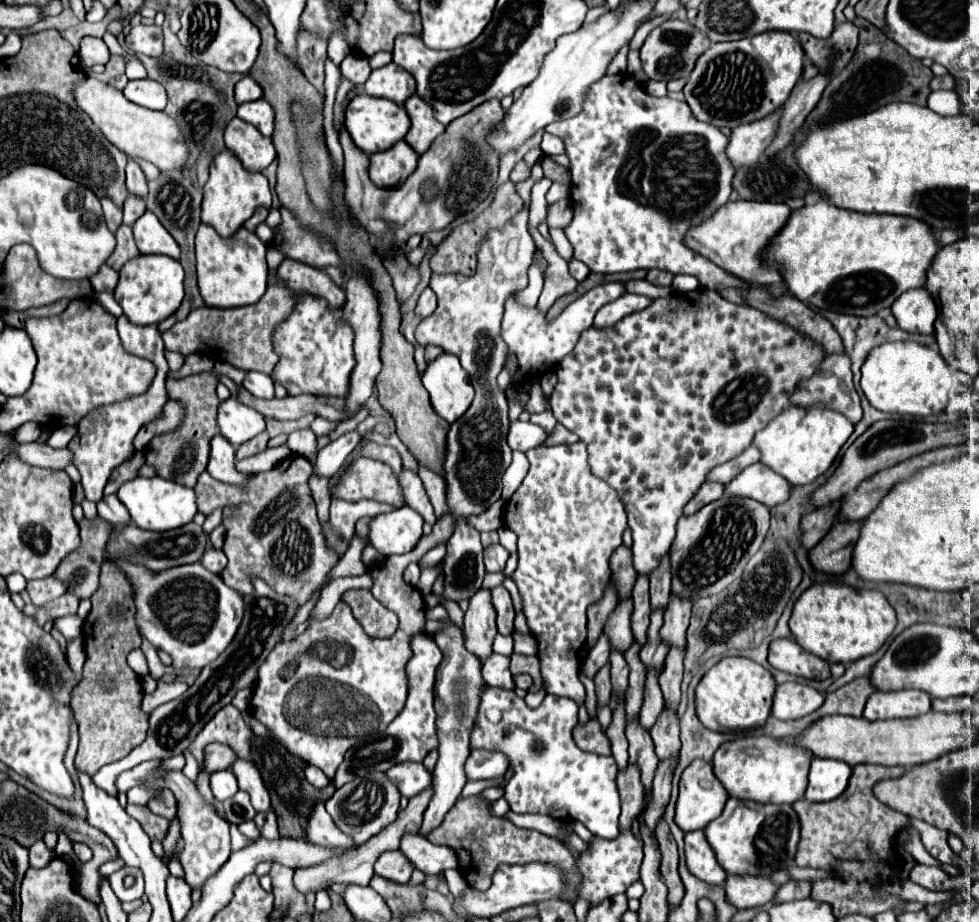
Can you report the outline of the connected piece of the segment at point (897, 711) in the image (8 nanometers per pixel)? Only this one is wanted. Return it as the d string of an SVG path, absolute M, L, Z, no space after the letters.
M875 691L869 695L863 717L877 719L901 719L919 717L931 711L931 697L925 691Z

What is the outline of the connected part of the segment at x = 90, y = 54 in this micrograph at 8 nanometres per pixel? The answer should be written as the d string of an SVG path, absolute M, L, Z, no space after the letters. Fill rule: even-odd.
M83 37L81 39L81 59L85 61L87 67L101 63L105 65L109 61L109 49L103 39L97 37Z

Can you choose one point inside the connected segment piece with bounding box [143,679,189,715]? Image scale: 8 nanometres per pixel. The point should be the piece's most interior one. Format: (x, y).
(165, 692)

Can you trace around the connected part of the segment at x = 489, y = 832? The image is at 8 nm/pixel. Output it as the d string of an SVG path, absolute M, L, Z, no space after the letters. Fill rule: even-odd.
M471 795L471 797L461 797L457 803L451 807L449 815L445 815L443 823L429 831L425 835L431 843L439 843L445 847L451 847L457 853L459 859L459 873L467 881L469 887L477 891L485 891L487 885L491 885L493 871L497 869L499 863L531 863L531 861L551 861L557 867L565 869L565 879L569 883L569 891L565 897L573 897L573 889L579 883L579 873L575 871L575 859L571 851L553 837L547 837L539 831L531 829L521 829L515 827L509 819L497 817L491 813L491 803L485 801L481 795Z

